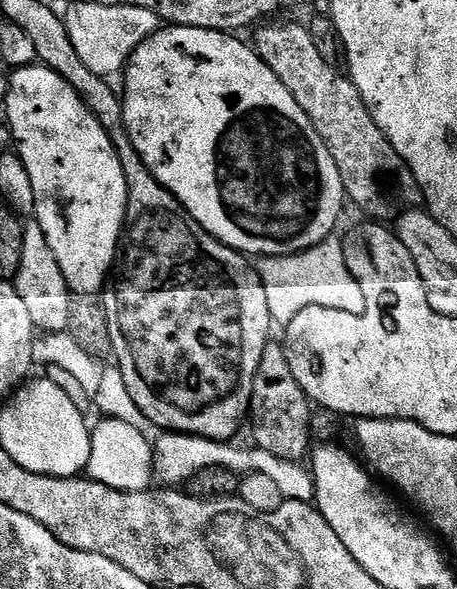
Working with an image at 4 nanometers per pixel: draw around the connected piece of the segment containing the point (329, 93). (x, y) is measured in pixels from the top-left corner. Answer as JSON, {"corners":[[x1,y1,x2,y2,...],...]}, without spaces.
{"corners":[[273,23,253,32,252,46,268,69,288,85,288,93,296,97,300,109,308,113,316,133,332,153,336,169,340,169,347,200,374,221,394,221,402,212,417,208,423,202,417,177,370,116,354,80,330,68,317,41,300,24]]}

